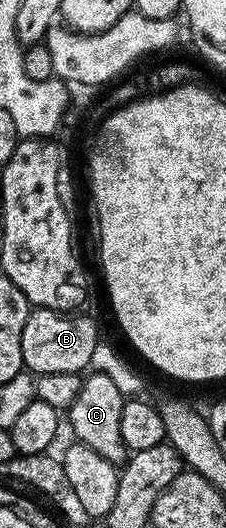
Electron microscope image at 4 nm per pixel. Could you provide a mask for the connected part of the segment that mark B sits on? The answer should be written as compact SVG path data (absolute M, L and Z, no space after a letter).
M36 307L28 310L25 329L21 329L21 357L24 368L38 377L45 373L78 375L90 368L93 349L101 342L95 323L84 313L64 313Z

